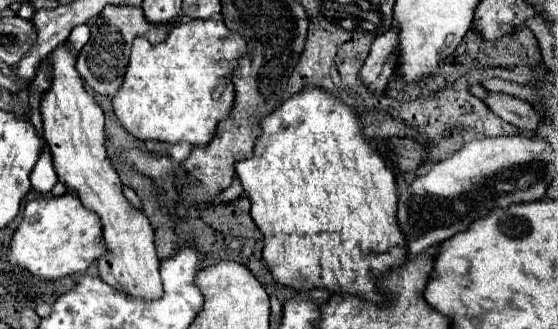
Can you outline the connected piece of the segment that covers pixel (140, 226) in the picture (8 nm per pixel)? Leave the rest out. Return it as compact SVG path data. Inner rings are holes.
M68 41L60 43L48 57L52 77L50 77L50 89L42 95L40 113L42 113L42 123L44 123L44 139L50 147L54 169L58 173L60 183L66 185L68 193L78 197L82 201L82 205L86 209L94 211L102 221L102 233L104 233L108 255L102 255L98 259L100 279L106 281L108 285L114 285L116 289L122 289L130 295L136 295L142 299L160 297L162 295L162 283L160 283L160 273L158 273L160 259L156 257L156 251L154 251L154 229L152 229L150 221L146 219L146 215L142 211L138 211L136 207L132 207L130 201L122 193L122 181L110 163L110 157L108 157L106 145L104 145L104 113L96 105L94 97L84 89L82 77L76 71L76 57L78 57L78 53L74 51L74 47Z

